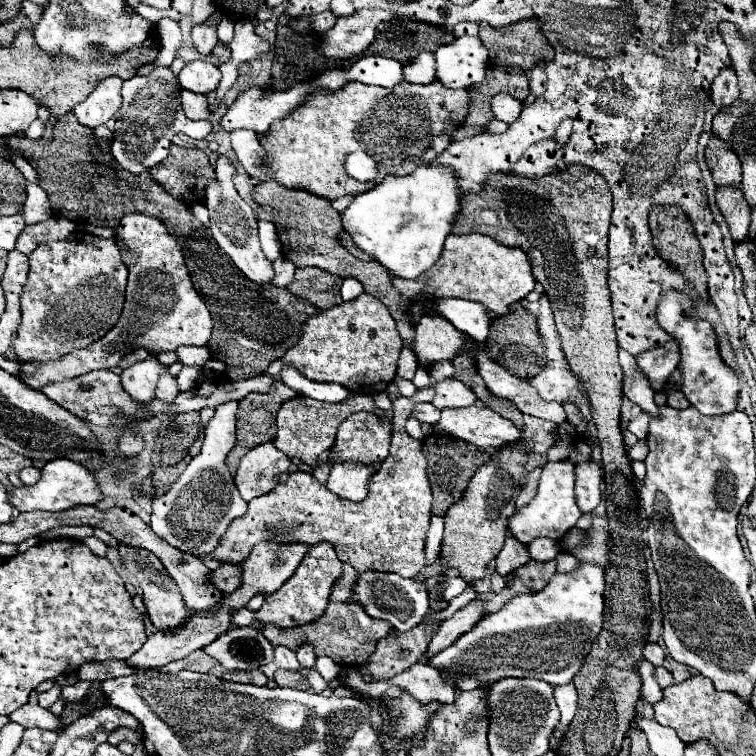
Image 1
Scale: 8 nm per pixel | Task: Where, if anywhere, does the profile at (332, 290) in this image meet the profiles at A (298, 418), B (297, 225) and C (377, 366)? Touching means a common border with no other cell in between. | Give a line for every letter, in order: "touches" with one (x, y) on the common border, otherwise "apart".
A: apart
B: touches (322, 269)
C: touches (331, 307)

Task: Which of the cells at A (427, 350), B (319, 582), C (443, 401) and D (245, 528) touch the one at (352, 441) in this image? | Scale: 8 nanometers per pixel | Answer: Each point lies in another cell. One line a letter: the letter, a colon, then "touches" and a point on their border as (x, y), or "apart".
A: apart
B: apart
C: apart
D: touches (389, 448)

